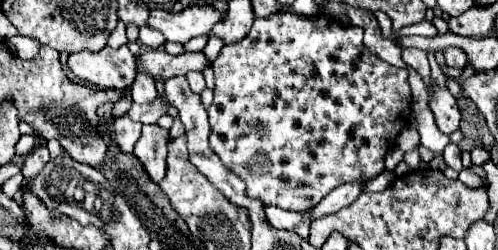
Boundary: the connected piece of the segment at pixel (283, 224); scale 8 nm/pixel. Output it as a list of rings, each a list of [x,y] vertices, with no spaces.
[[[266,205],[266,217],[276,229],[294,229],[306,213],[294,213],[294,211],[284,211],[276,205]]]

